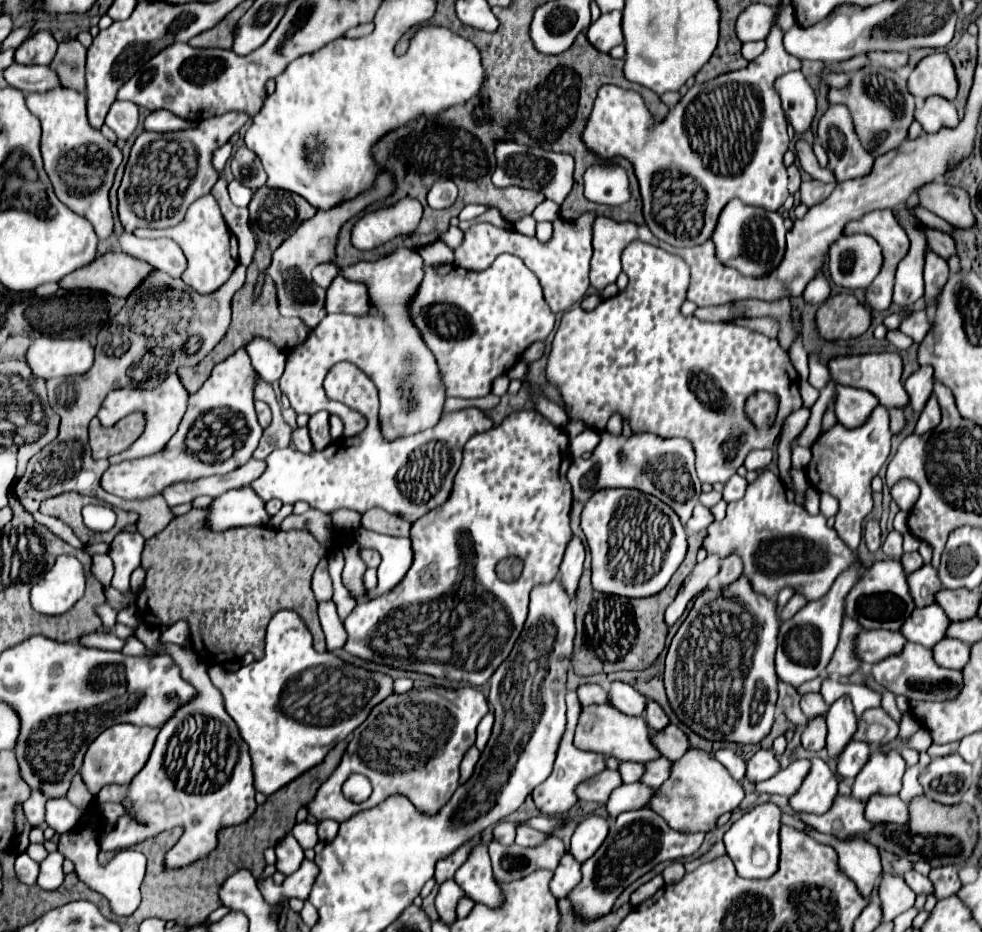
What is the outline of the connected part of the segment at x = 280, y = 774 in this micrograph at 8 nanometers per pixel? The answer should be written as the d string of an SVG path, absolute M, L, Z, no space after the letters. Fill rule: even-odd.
M280 610L272 620L270 620L270 626L268 626L268 632L266 632L266 654L262 660L254 660L252 664L248 666L242 666L238 668L236 672L226 672L220 664L218 666L210 666L208 670L210 674L210 680L212 684L222 692L222 698L224 698L224 708L226 712L230 712L232 720L238 724L240 728L240 734L242 738L248 742L250 746L250 756L252 756L252 766L254 766L254 786L258 792L262 794L270 794L270 792L276 792L278 788L286 786L290 780L294 780L294 776L300 776L302 772L306 772L306 768L312 768L312 764L320 764L322 758L330 752L330 748L334 748L334 744L338 744L338 740L344 740L348 738L348 734L352 734L370 714L370 708L374 708L374 704L382 702L386 696L392 694L392 678L386 676L386 674L380 674L380 672L368 672L368 670L362 670L362 668L356 668L352 664L346 664L342 662L338 656L332 656L328 652L324 654L318 654L314 648L312 648L312 636L308 632L308 628L302 624L302 618L292 612L292 610Z

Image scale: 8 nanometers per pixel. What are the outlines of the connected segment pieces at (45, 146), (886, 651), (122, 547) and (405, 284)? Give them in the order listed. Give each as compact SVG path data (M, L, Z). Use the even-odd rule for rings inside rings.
M54 88L48 92L26 94L26 106L42 124L40 150L44 158L44 170L54 186L56 196L72 212L90 220L98 238L108 238L114 228L108 190L112 186L116 168L122 162L120 148L108 142L100 130L94 130L88 124L86 96L74 92L72 88Z
M862 630L854 640L854 654L864 664L876 664L882 658L900 652L904 644L906 640L899 631Z
M120 532L110 544L110 556L114 560L112 586L120 592L130 590L130 574L140 566L140 554L144 538L140 532Z
M398 248L392 254L374 260L374 262L356 262L340 268L340 274L346 280L362 282L368 288L370 296L370 312L364 316L350 314L328 314L302 342L298 342L286 354L286 370L280 378L280 390L286 392L290 406L297 414L315 414L320 410L328 410L330 414L340 416L344 422L344 438L358 436L366 428L364 414L330 400L324 392L324 378L328 370L338 362L352 362L378 386L380 392L380 432L384 440L396 440L400 436L410 436L432 428L442 418L446 388L442 384L440 368L422 340L416 324L410 318L408 304L416 296L422 280L424 280L424 260L418 250ZM414 398L416 406L410 408L410 400Z

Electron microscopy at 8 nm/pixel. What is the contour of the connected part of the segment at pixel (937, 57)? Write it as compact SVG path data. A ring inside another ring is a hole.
M944 52L922 58L908 78L908 90L916 98L942 96L946 100L954 100L958 92L958 82L950 58Z

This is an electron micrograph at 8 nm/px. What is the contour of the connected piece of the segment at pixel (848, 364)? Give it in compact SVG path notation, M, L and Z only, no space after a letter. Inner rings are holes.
M882 352L882 354L858 354L858 356L836 356L828 362L830 376L836 384L862 388L868 392L874 392L878 396L880 404L886 408L902 408L908 404L906 390L900 382L902 376L902 356L896 352Z

